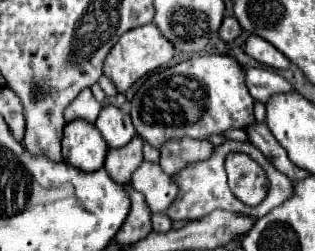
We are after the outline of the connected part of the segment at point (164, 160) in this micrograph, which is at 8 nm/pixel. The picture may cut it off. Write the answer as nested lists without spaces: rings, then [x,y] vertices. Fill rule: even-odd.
[[[178,138],[174,142],[166,142],[166,146],[160,146],[160,168],[166,174],[176,174],[186,164],[206,160],[210,154],[212,144],[208,140]]]

